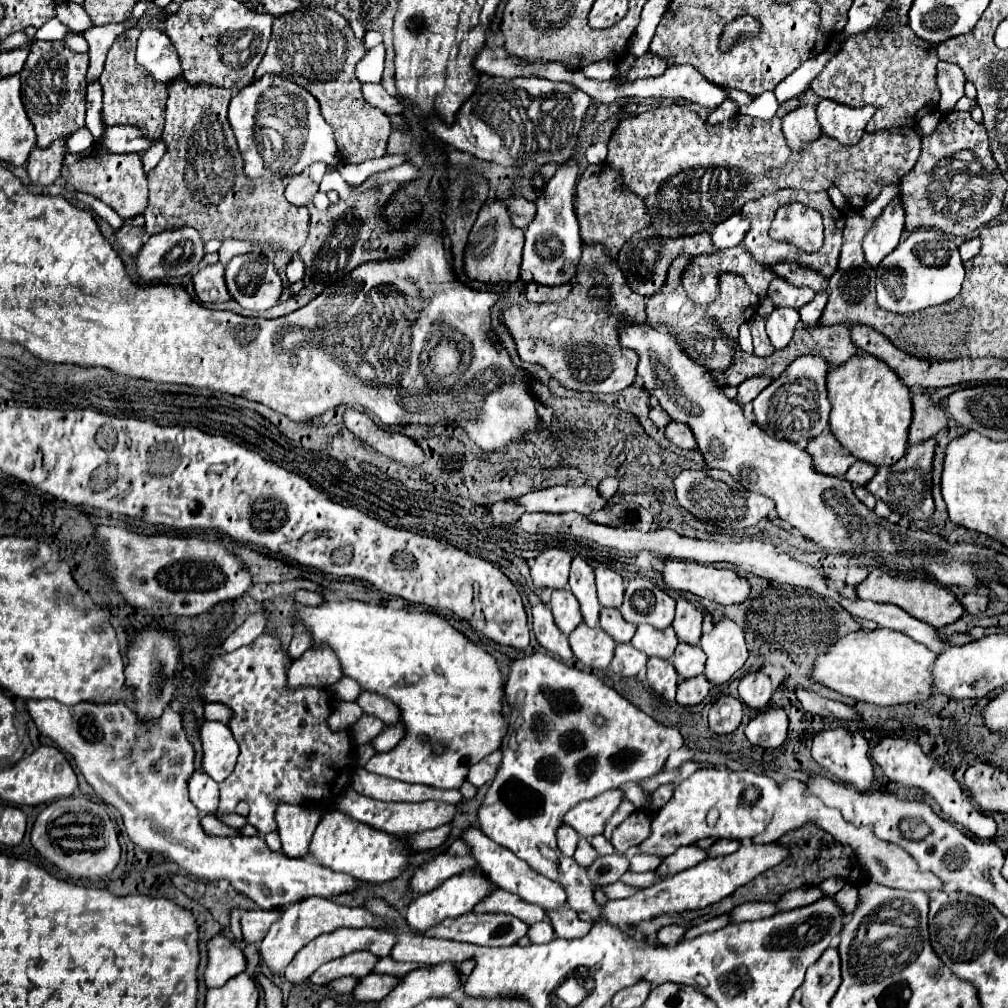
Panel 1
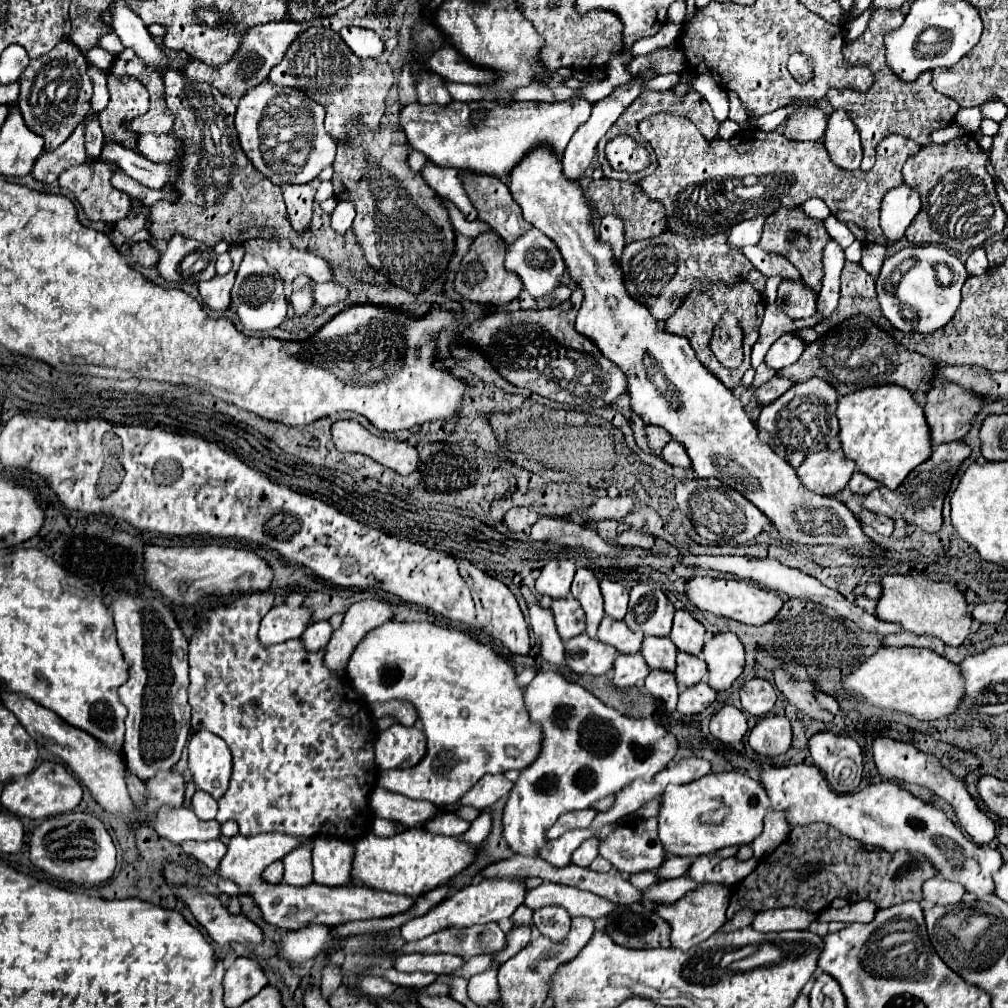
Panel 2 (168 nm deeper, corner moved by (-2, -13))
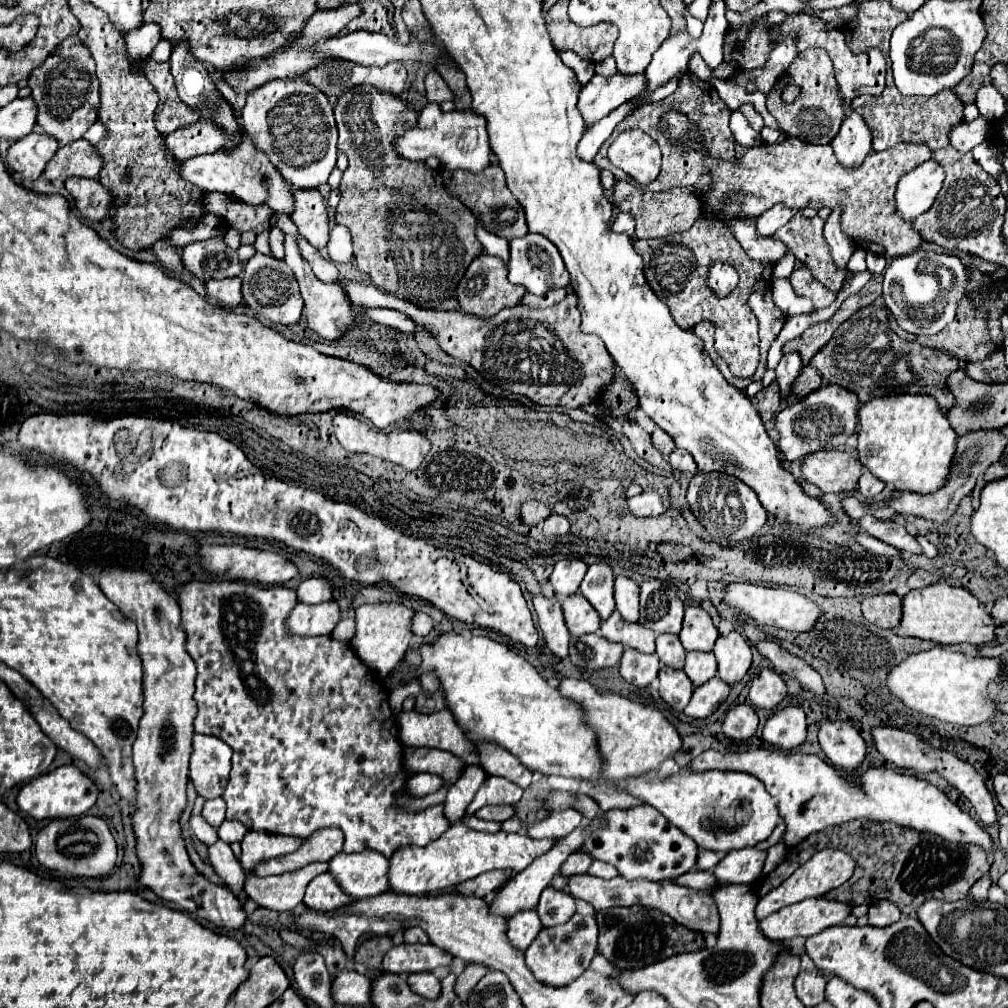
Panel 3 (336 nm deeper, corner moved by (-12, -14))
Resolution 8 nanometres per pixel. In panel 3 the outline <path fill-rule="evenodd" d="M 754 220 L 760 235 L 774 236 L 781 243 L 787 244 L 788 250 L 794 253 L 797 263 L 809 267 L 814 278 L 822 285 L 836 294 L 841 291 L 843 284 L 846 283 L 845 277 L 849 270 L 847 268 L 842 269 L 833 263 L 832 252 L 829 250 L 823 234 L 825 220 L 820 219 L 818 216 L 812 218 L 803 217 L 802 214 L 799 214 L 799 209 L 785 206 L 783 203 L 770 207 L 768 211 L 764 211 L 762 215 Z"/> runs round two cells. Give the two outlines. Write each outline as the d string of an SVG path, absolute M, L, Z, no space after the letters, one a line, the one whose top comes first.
M778 203L776 206L770 207L768 211L764 211L762 215L754 220L760 235L773 236L775 231L789 223L796 214L799 214L799 209Z
M796 214L792 217L789 223L780 227L773 235L775 239L779 239L781 243L788 245L788 250L792 251L796 257L797 263L801 263L809 267L810 272L814 275L822 285L838 294L841 291L843 284L845 284L845 277L849 270L841 268L833 263L832 252L829 250L826 238L824 238L823 229L825 227L825 220L815 216L812 218L803 217L802 214Z

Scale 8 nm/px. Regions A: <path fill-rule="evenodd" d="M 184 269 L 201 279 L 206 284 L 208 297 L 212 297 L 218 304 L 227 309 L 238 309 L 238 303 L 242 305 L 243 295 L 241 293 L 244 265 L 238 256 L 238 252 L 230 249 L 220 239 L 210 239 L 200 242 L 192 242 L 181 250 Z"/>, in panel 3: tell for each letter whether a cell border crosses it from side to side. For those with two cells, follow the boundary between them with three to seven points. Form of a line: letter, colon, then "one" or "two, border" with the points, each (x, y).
A: two, border (240, 276), (210, 279), (205, 282)

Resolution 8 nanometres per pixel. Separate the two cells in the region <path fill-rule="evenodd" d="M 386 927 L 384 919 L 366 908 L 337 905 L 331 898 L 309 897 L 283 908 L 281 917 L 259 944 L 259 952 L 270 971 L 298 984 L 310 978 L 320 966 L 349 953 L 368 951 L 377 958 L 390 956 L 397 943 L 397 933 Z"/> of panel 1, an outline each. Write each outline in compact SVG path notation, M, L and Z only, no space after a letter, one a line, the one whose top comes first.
M309 897L297 903L292 903L283 908L280 918L272 924L264 940L259 944L259 952L264 959L267 968L274 974L284 974L286 967L294 959L296 953L303 949L316 937L330 934L338 929L382 929L387 924L384 919L378 918L366 908L350 908L337 905L331 898Z
M389 928L338 929L333 933L316 937L316 940L310 941L308 945L300 949L288 967L286 967L283 977L289 983L298 984L310 978L312 973L317 971L320 966L324 966L325 963L356 951L368 951L377 958L388 957L391 955L392 948L396 943L397 933L391 932Z

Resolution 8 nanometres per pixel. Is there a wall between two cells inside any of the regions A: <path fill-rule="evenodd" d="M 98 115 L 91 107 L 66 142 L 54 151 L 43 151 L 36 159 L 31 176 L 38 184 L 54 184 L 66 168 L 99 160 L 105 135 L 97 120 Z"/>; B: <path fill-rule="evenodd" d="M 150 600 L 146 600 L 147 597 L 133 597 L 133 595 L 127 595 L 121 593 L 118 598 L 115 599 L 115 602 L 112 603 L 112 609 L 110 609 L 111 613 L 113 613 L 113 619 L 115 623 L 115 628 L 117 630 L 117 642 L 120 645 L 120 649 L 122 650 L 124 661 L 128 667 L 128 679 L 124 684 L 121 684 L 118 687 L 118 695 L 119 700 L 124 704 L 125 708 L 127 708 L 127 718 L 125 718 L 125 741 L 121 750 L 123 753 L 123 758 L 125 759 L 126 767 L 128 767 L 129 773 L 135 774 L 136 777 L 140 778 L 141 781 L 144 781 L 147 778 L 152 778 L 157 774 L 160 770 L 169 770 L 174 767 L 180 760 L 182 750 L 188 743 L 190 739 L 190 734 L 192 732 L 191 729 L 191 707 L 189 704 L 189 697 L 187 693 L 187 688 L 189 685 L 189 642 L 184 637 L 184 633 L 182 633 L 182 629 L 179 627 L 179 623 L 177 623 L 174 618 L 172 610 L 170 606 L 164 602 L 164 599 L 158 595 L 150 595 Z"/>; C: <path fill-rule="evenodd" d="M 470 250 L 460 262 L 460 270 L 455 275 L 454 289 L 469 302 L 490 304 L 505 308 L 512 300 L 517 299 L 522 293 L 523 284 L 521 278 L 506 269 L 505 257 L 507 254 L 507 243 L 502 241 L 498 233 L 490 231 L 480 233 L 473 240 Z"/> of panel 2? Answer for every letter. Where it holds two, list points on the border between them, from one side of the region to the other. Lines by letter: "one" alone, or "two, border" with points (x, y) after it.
A: two, border (96, 119), (91, 118), (84, 127), (85, 152), (93, 160)
B: one
C: one

